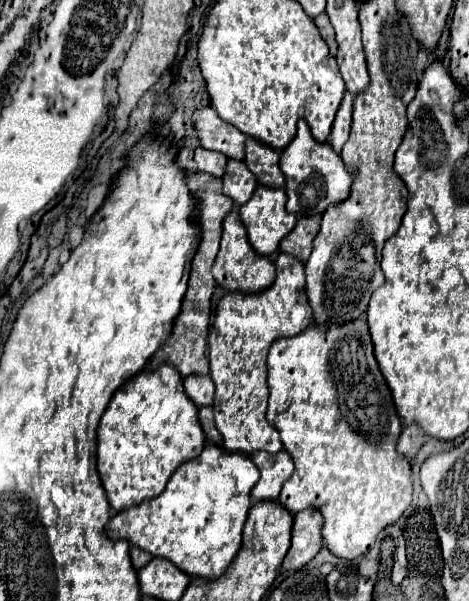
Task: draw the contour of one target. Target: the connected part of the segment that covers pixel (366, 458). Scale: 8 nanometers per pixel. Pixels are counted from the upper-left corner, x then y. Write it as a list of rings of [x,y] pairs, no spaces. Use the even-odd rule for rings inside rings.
[[[354,320],[352,324],[344,324],[344,326],[330,326],[328,330],[324,326],[316,326],[316,324],[310,324],[304,332],[300,332],[298,336],[294,338],[284,338],[284,340],[276,340],[268,352],[268,388],[270,388],[270,400],[268,400],[268,422],[272,428],[278,430],[280,434],[280,440],[282,440],[282,446],[284,450],[290,454],[290,458],[294,460],[294,474],[292,478],[284,484],[282,492],[280,492],[280,498],[278,502],[290,512],[290,514],[296,514],[300,510],[306,510],[306,508],[316,508],[322,512],[324,516],[324,526],[322,526],[322,538],[324,538],[324,546],[338,558],[344,558],[344,560],[354,560],[358,556],[364,556],[368,554],[368,550],[374,546],[376,542],[376,536],[398,522],[398,518],[402,516],[402,512],[410,506],[412,502],[412,480],[410,480],[410,462],[400,456],[396,452],[396,442],[398,442],[398,436],[400,436],[400,430],[402,430],[402,422],[396,414],[396,408],[394,408],[394,400],[390,396],[390,390],[388,390],[388,384],[378,368],[378,362],[374,358],[374,344],[370,340],[370,332],[368,332],[368,324],[366,320]]]

